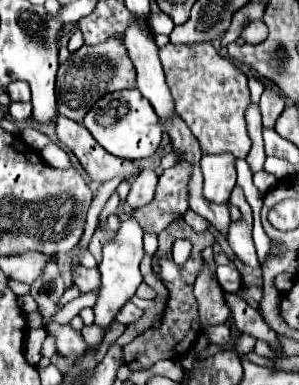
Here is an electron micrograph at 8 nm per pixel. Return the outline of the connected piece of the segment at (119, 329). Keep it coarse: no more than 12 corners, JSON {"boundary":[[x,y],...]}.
{"boundary":[[116,320],[106,331],[96,355],[98,362],[106,355],[112,341],[125,331]]}

